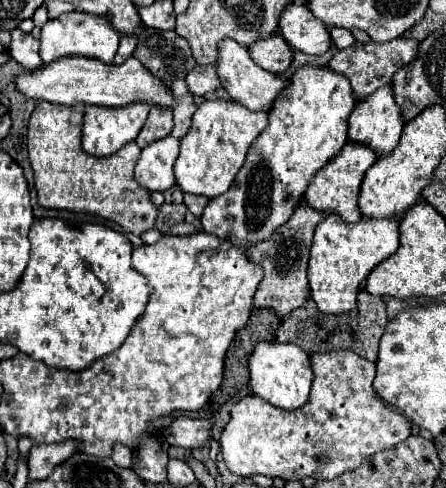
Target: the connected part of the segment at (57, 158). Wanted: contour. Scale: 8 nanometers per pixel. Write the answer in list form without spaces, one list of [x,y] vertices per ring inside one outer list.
[[[39,101],[27,133],[29,161],[35,173],[35,187],[39,205],[49,209],[81,211],[115,221],[125,231],[141,235],[151,229],[157,217],[157,209],[149,201],[149,191],[139,187],[133,179],[133,167],[137,161],[137,143],[123,145],[109,157],[93,157],[81,149],[81,121],[85,105],[65,107]]]

